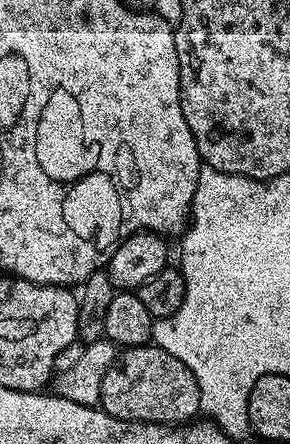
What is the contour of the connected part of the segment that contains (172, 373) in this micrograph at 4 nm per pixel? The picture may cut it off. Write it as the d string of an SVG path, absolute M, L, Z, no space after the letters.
M153 342L125 349L114 364L108 366L98 404L112 418L171 426L193 421L202 410L200 386L196 378L192 378L192 370L188 370L180 358L172 358L168 350L160 350Z

